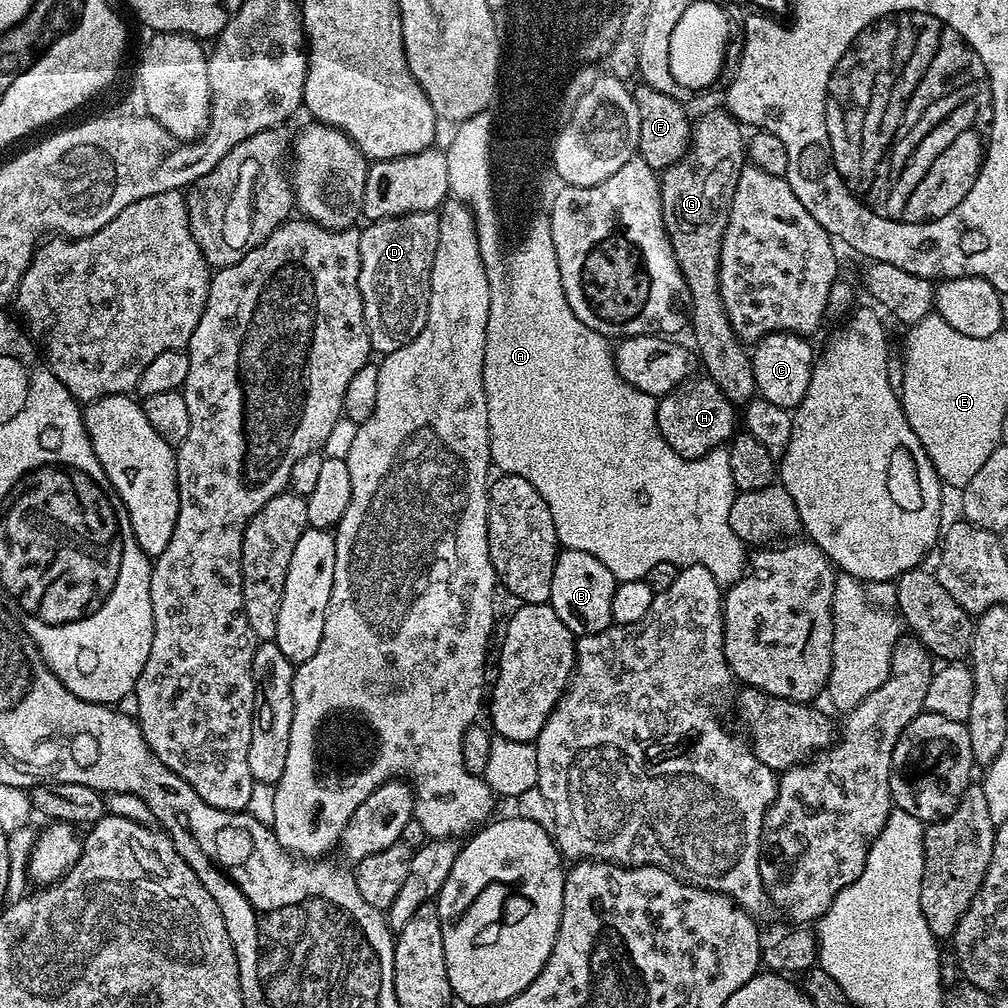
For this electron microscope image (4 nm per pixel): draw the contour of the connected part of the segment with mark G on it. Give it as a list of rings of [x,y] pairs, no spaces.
[[[720,110],[720,112],[708,112],[700,121],[698,119],[695,121],[688,153],[669,168],[663,169],[659,177],[662,218],[690,293],[690,332],[692,328],[692,336],[696,339],[694,352],[698,357],[699,367],[700,364],[704,367],[703,375],[712,380],[714,386],[718,386],[718,390],[722,390],[722,394],[726,394],[726,398],[734,406],[743,406],[757,395],[754,366],[749,349],[745,341],[734,334],[734,326],[730,326],[730,318],[720,297],[720,243],[726,230],[730,202],[738,186],[738,174],[745,166],[745,129],[730,113]]]

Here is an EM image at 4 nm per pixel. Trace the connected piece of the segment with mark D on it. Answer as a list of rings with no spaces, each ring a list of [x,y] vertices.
[[[415,212],[405,216],[391,216],[385,220],[374,220],[367,225],[368,229],[360,232],[360,269],[358,270],[358,290],[362,294],[362,310],[364,311],[364,321],[366,330],[370,338],[370,346],[373,353],[387,354],[396,352],[402,346],[406,346],[418,334],[422,334],[422,326],[426,326],[428,317],[428,303],[430,302],[430,274],[434,266],[434,250],[438,250],[438,222],[439,215],[436,212]]]

